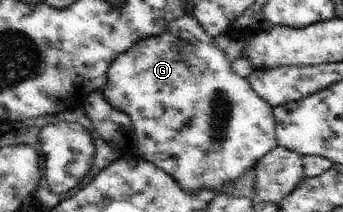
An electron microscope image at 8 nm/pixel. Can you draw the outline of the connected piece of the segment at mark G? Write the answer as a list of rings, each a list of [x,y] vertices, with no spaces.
[[[193,16],[172,20],[161,36],[144,38],[119,55],[107,76],[102,97],[131,119],[138,155],[165,171],[188,195],[202,190],[222,193],[225,185],[236,182],[277,146],[274,108],[253,91],[246,78],[235,74],[227,55]]]

